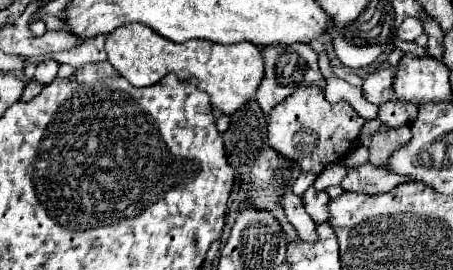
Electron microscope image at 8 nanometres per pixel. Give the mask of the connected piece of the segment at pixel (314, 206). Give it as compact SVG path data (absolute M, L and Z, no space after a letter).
M311 186L303 194L303 204L315 222L329 222L329 202L331 198L327 192L317 192Z

